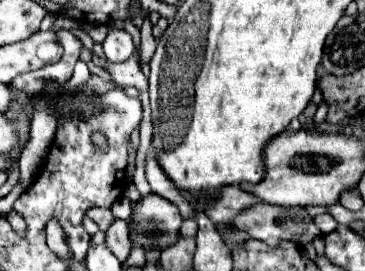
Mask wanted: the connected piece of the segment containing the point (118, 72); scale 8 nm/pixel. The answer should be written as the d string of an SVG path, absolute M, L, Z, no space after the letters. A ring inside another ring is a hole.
M136 48L136 52L134 52L128 60L120 62L120 64L108 62L108 60L96 56L96 54L92 56L92 62L94 62L96 66L104 68L104 70L112 76L114 84L118 84L118 86L122 86L122 88L132 86L132 88L136 88L138 92L148 92L148 80L146 80L144 72L142 72L142 66L140 66L140 48Z

